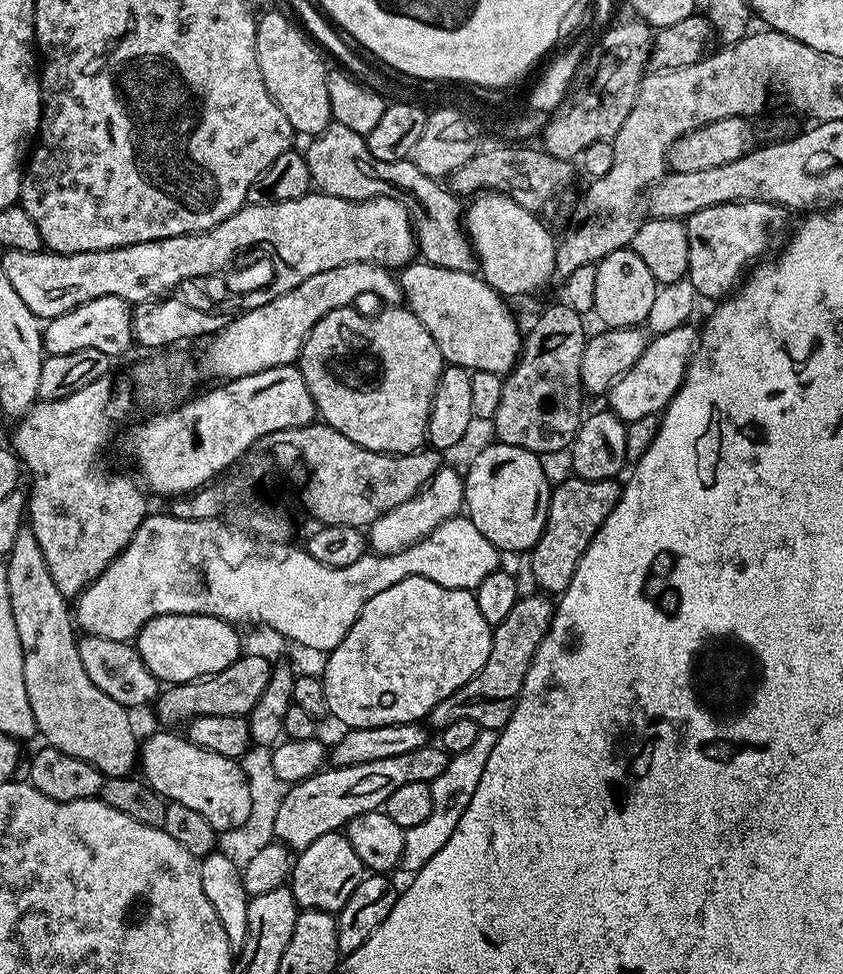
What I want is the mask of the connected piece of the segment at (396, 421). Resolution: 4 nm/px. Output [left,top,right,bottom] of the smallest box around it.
[298,306,446,456]

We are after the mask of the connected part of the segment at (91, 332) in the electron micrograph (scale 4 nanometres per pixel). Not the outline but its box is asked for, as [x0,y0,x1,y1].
[43,296,133,358]

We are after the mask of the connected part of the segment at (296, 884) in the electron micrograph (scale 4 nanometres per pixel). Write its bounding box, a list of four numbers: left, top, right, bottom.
[290,831,365,914]

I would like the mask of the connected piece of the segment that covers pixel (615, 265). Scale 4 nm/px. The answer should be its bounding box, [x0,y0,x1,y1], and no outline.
[592,247,657,328]

